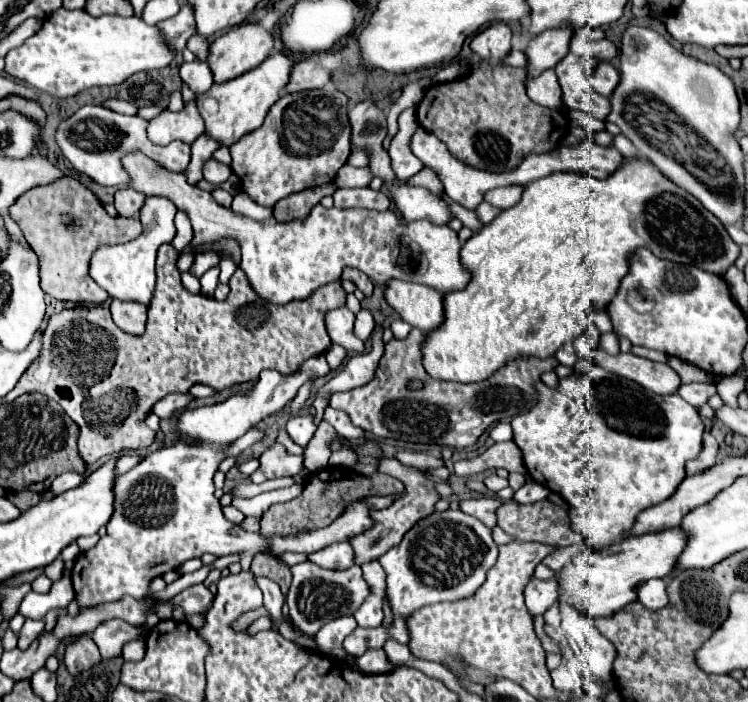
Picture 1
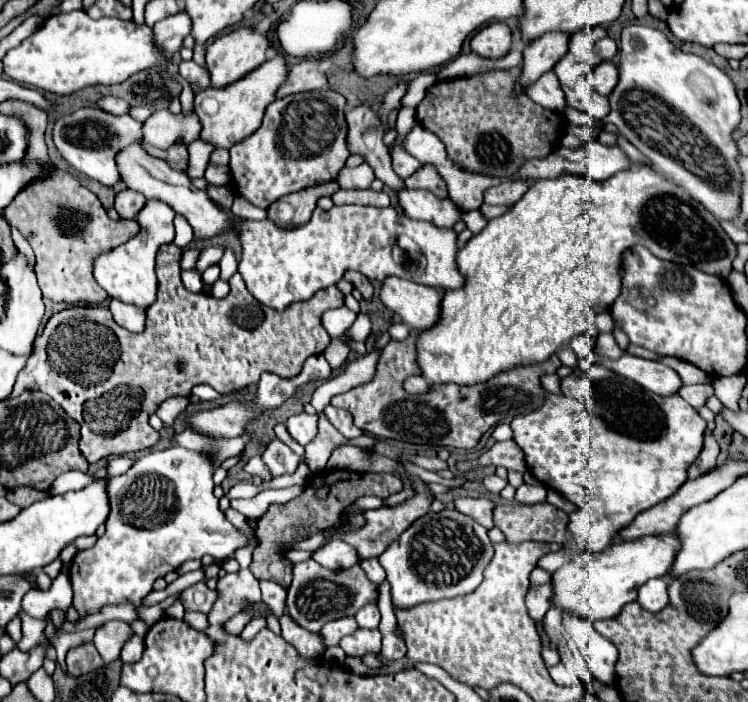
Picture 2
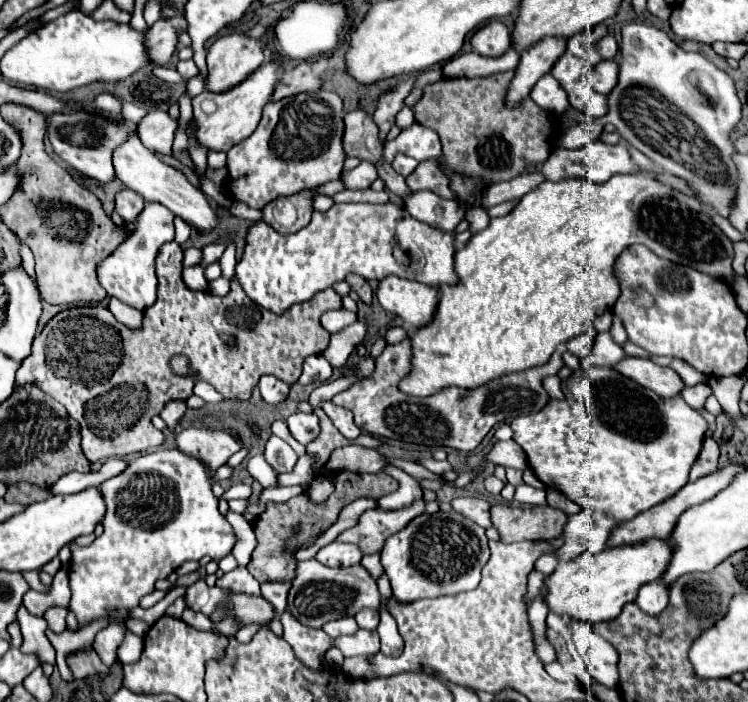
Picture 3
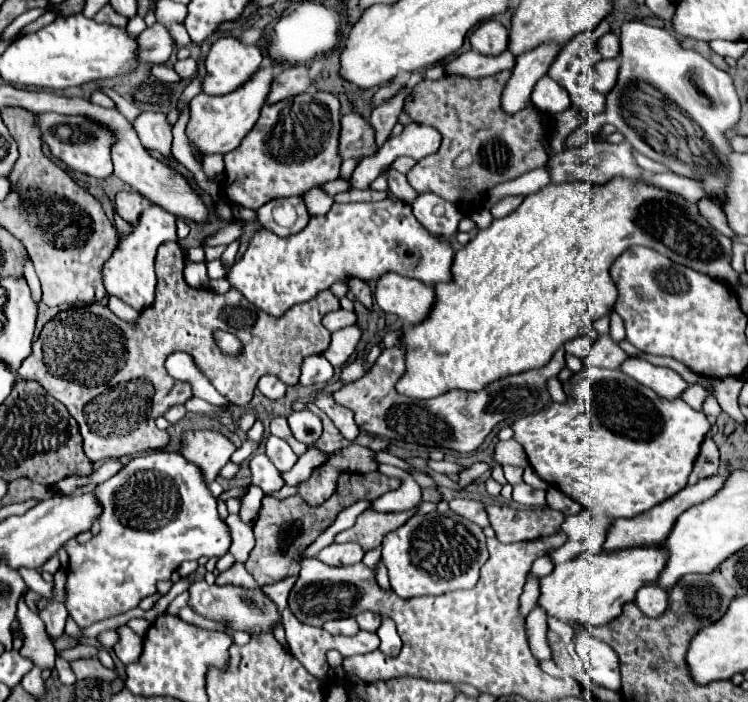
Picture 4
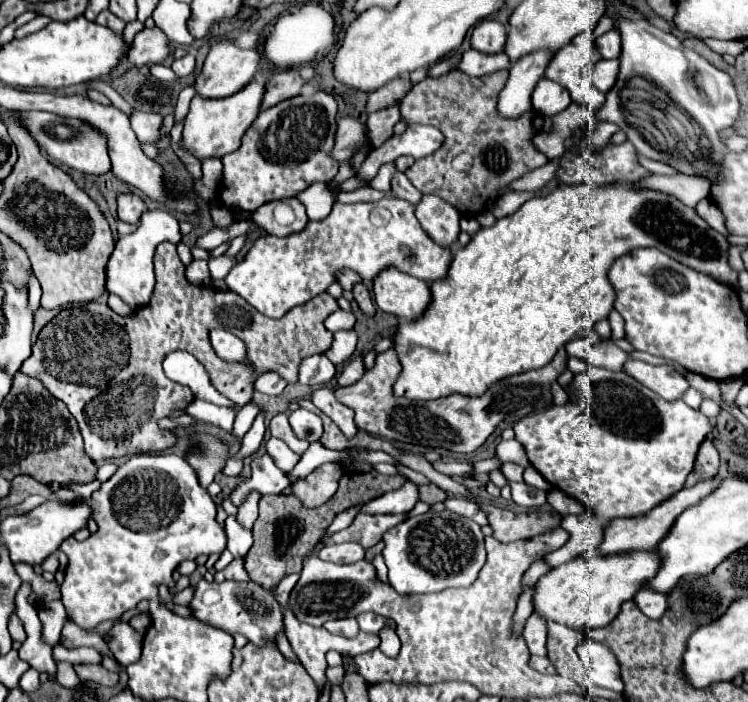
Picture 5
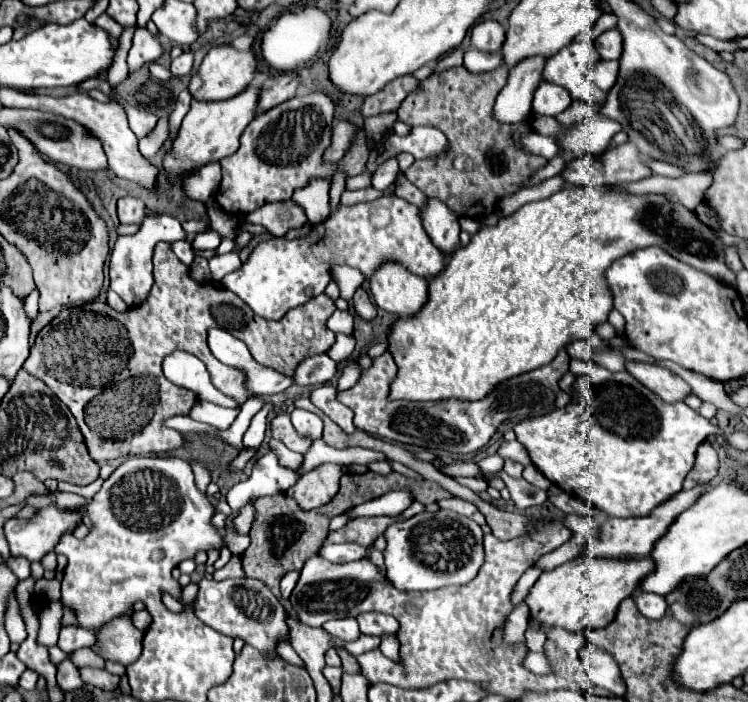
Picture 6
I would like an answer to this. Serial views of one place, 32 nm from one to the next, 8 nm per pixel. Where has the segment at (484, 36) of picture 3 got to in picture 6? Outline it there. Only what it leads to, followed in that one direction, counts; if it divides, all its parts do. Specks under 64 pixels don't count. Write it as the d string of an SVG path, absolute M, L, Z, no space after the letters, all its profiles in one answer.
M482 20L472 28L470 38L472 46L480 52L500 52L506 40L506 30L496 20Z

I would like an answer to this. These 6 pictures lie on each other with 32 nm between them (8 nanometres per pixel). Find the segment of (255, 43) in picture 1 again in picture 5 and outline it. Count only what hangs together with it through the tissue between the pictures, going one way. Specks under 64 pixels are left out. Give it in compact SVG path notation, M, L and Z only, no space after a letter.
M222 40L210 48L202 72L194 84L202 96L224 98L252 82L258 66L260 54L256 48L244 50L232 40Z

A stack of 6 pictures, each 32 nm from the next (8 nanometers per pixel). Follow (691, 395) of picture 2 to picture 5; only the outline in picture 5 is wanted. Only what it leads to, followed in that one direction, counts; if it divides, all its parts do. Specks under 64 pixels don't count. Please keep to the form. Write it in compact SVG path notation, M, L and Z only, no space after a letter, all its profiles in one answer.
M688 388L686 394L682 396L682 400L684 400L688 406L692 406L694 410L698 410L698 408L700 408L700 402L702 402L704 398L702 398L702 394L700 394L696 388Z

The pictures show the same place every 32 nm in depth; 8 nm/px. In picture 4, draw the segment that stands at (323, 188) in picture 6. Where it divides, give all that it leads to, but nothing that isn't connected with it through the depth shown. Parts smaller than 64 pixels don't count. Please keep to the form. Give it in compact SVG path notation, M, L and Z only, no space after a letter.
M312 188L304 194L304 200L306 200L306 206L308 206L308 212L310 216L316 216L316 214L326 214L328 208L334 204L334 200L330 200L330 196L326 192L322 192L320 188Z

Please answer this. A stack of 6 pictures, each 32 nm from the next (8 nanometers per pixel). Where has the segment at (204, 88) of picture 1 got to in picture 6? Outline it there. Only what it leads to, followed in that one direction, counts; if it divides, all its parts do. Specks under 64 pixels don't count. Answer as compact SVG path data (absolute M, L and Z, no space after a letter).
M184 52L182 56L178 56L178 58L172 60L170 70L172 70L174 76L186 76L186 74L190 74L192 64L194 64L194 56L190 52Z

